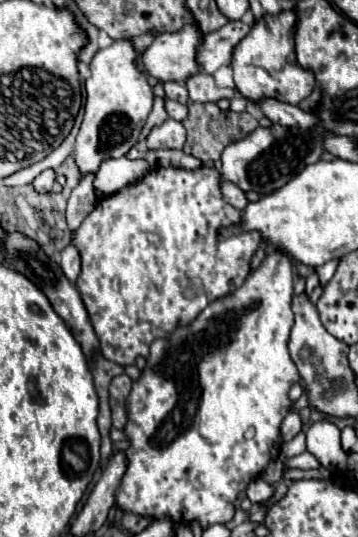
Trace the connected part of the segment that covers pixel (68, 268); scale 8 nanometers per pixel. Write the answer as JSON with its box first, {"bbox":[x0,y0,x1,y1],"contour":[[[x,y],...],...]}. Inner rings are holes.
{"bbox":[59,245,81,283],"contour":[[[69,245],[69,247],[65,247],[65,249],[59,253],[59,257],[61,257],[61,269],[63,269],[65,277],[67,277],[71,283],[75,283],[75,279],[79,277],[79,271],[81,271],[79,251],[77,251],[73,245]]]}

